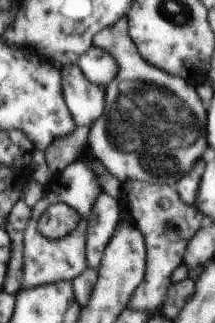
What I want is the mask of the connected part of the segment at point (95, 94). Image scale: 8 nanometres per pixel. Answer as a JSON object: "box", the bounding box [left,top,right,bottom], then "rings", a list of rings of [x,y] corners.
{"box":[60,66,104,127],"rings":[[[62,66],[60,74],[65,103],[76,127],[90,127],[104,112],[104,88],[86,82],[86,76],[78,66]]]}

